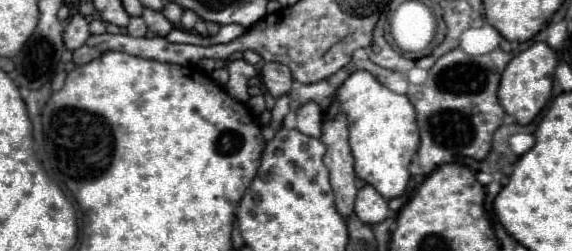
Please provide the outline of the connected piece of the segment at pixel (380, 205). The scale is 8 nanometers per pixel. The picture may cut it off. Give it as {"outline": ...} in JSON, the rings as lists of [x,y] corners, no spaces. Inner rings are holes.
{"outline":[[[364,186],[358,192],[356,210],[354,212],[356,212],[356,216],[364,224],[374,226],[374,224],[380,224],[382,220],[386,220],[386,216],[388,216],[388,202],[372,186]]]}

